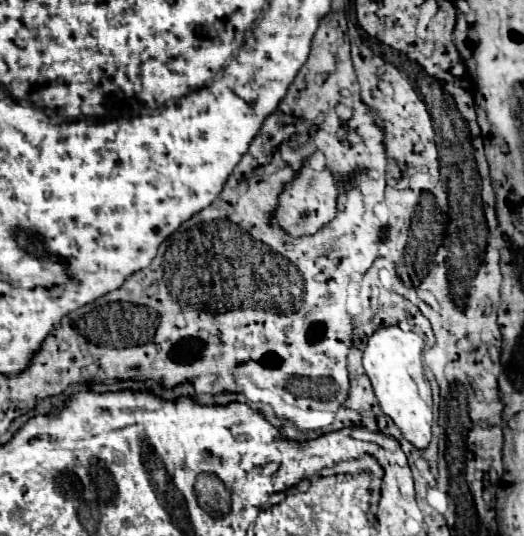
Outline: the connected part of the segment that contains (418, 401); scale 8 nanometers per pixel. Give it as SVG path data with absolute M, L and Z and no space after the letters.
M394 325L378 327L378 331L368 339L368 345L364 349L364 369L372 381L382 411L398 421L404 437L416 447L428 447L432 438L431 427L439 427L438 419L433 415L430 383L424 377L422 349L422 337L412 331L402 331Z

